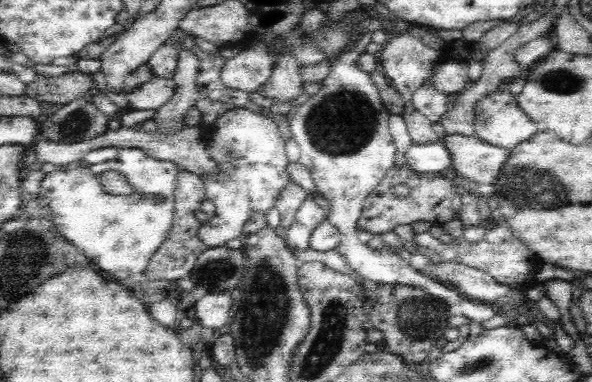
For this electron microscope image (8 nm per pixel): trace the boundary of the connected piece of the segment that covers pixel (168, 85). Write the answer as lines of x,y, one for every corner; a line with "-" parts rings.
154,76
150,81
139,85
126,94
132,109
158,109
174,93
174,80

